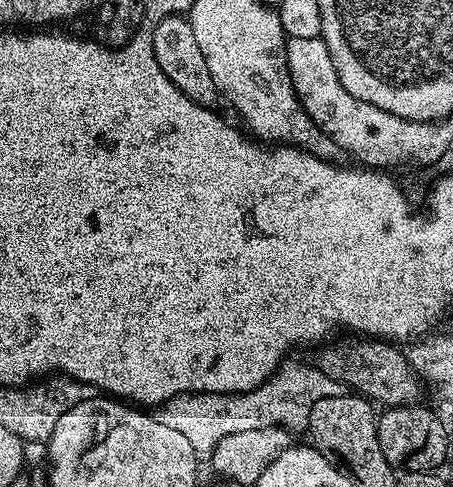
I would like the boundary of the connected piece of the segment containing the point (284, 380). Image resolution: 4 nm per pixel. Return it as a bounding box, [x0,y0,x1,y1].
[155,362,342,456]

